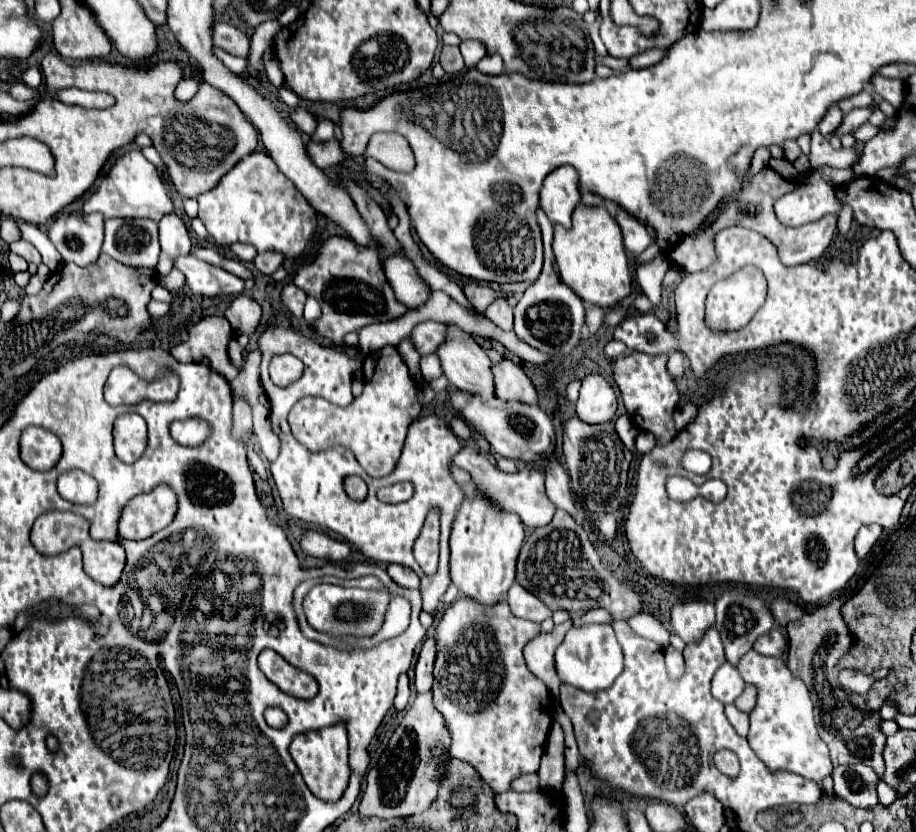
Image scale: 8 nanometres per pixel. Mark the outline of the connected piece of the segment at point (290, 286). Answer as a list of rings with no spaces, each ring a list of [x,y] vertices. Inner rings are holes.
[[[288,282],[283,287],[281,300],[291,316],[302,318],[307,297],[302,289],[298,288],[293,282]]]

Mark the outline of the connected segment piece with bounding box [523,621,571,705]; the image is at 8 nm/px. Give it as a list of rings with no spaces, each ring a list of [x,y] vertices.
[[[567,621],[563,625],[555,625],[555,629],[551,633],[541,633],[533,641],[529,641],[523,651],[529,671],[547,685],[547,689],[556,700],[557,705],[559,704],[561,679],[555,673],[553,653],[569,629],[571,629],[571,621]]]

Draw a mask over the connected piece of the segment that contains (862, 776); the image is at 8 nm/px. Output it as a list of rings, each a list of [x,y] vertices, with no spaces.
[[[843,765],[833,769],[835,793],[839,799],[853,807],[869,809],[879,805],[877,797],[877,775],[865,765]]]

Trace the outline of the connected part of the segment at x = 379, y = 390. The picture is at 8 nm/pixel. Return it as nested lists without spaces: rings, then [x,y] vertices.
[[[383,347],[369,355],[363,363],[363,373],[363,395],[357,397],[349,407],[340,408],[321,397],[308,396],[293,405],[289,413],[289,425],[295,439],[310,451],[321,451],[335,443],[345,445],[355,453],[361,467],[371,477],[387,477],[393,473],[399,461],[409,425],[421,413],[417,385],[395,347]]]

